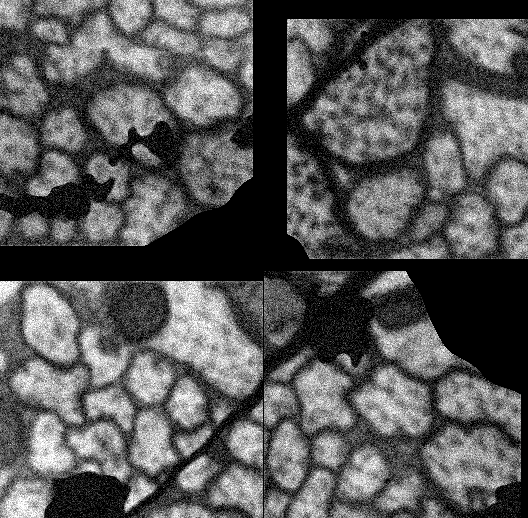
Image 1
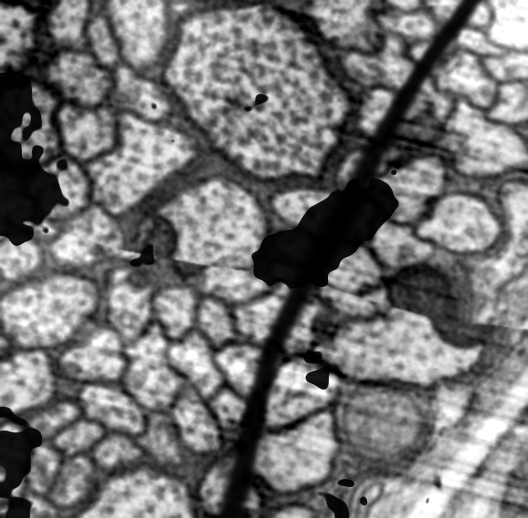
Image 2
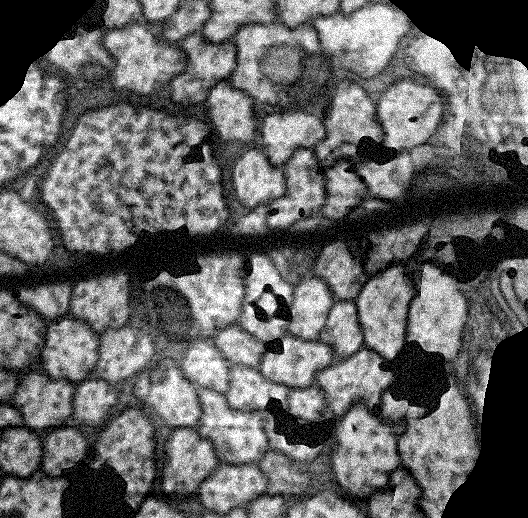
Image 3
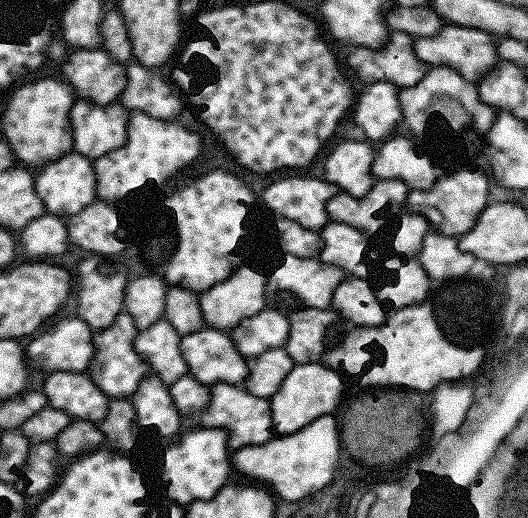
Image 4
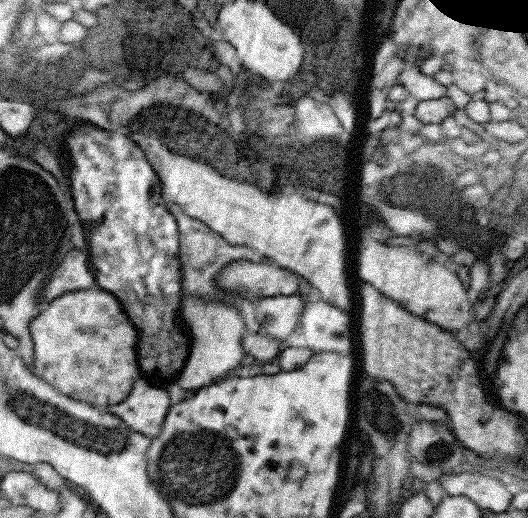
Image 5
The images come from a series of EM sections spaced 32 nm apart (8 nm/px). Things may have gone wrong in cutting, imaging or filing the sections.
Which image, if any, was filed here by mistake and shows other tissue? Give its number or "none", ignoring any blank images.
5

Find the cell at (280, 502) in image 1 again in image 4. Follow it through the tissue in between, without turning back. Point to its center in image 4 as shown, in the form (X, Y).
(184, 309)

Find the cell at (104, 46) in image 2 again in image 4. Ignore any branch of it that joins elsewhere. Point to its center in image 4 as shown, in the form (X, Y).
(118, 43)

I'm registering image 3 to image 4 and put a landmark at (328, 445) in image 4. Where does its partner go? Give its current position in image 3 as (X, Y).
(440, 281)

